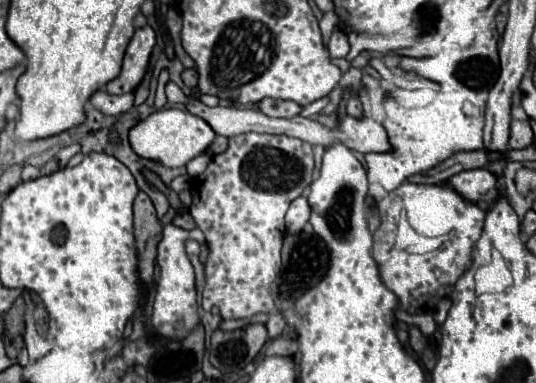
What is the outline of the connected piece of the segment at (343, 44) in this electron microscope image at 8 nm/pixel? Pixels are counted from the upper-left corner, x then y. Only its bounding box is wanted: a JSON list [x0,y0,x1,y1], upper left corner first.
[327,28,349,58]

